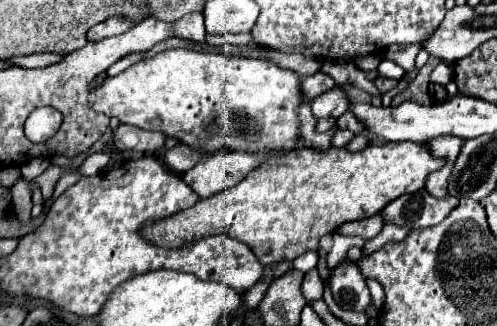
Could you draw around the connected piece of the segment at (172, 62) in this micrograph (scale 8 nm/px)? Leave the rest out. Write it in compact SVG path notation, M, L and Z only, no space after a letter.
M170 49L170 51L158 53L158 55L150 57L150 59L144 59L140 63L136 63L136 65L130 65L126 71L118 73L116 77L106 77L100 87L90 91L90 107L94 111L104 113L108 117L116 117L120 123L126 123L126 125L132 125L132 127L140 127L140 129L146 129L146 131L162 131L164 135L174 137L184 145L190 145L190 147L196 147L196 149L202 149L202 151L206 149L208 153L216 153L216 151L220 151L224 147L234 149L234 151L258 151L258 153L294 149L296 147L294 139L300 133L300 123L298 123L298 117L296 117L296 109L298 109L298 105L302 101L306 101L306 99L304 99L304 95L300 91L300 77L290 69L282 69L276 63L266 61L266 59L242 57L242 55L230 55L230 53L198 53L198 51L192 51L192 49Z

